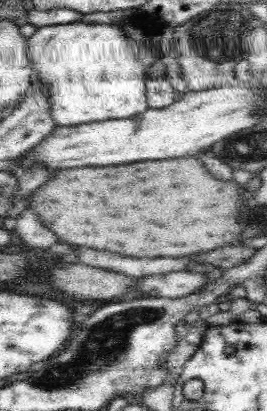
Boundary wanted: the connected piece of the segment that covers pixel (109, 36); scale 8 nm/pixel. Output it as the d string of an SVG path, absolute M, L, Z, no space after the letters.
M75 22L38 27L25 48L57 125L129 119L147 109L146 67L138 60L135 41L124 34L120 25Z

